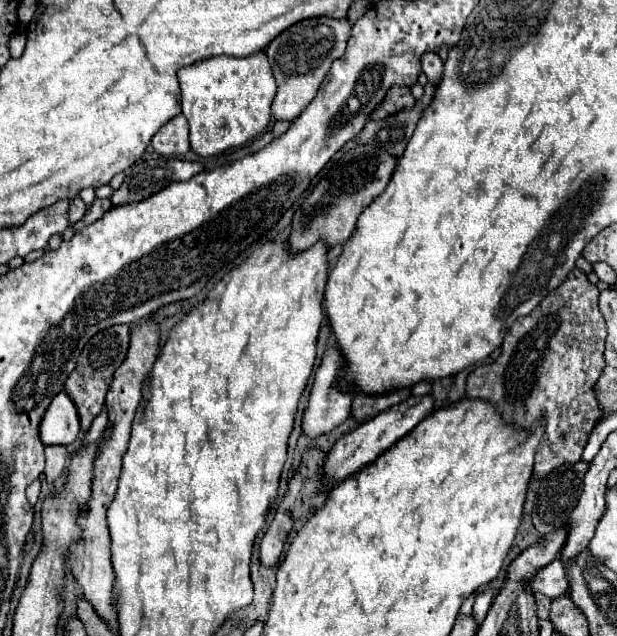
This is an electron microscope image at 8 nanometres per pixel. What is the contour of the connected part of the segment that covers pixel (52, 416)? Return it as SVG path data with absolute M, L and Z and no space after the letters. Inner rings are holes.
M65 391L53 397L51 405L45 411L45 417L39 423L39 437L45 445L71 445L79 435L79 417L77 407Z

